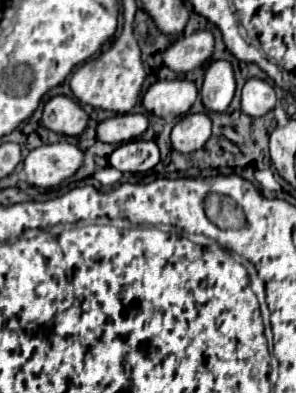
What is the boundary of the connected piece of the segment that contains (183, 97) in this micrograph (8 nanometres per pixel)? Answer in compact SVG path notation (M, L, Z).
M164 80L148 88L142 98L144 108L160 118L186 116L198 96L194 82L190 80Z

